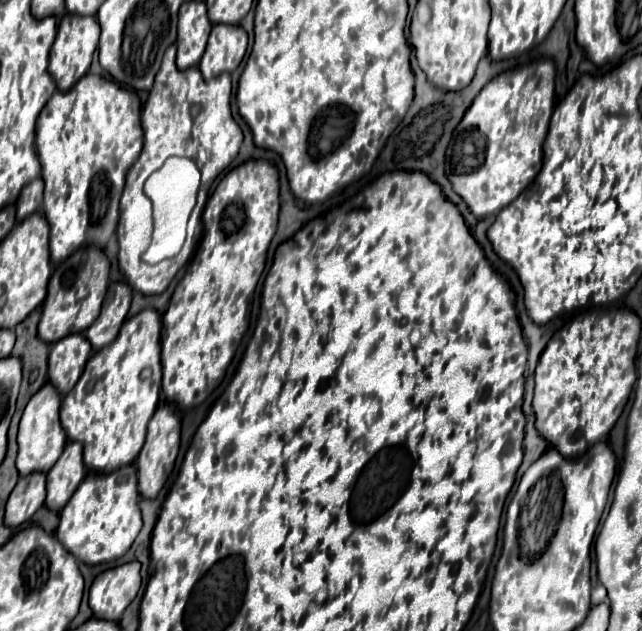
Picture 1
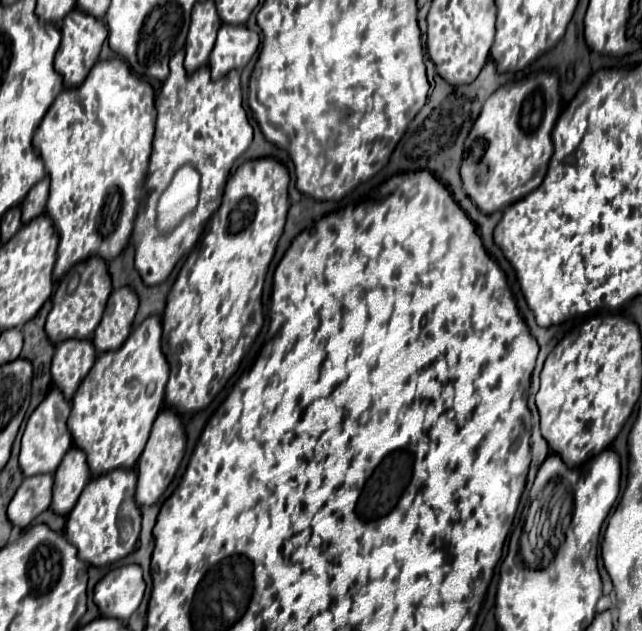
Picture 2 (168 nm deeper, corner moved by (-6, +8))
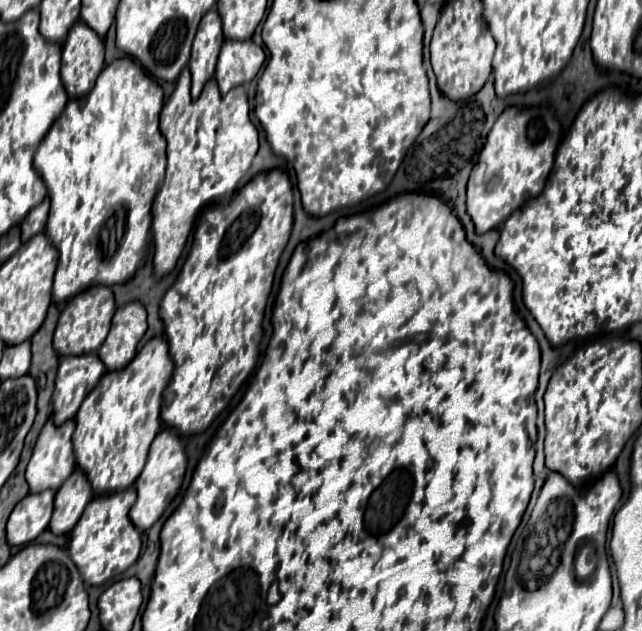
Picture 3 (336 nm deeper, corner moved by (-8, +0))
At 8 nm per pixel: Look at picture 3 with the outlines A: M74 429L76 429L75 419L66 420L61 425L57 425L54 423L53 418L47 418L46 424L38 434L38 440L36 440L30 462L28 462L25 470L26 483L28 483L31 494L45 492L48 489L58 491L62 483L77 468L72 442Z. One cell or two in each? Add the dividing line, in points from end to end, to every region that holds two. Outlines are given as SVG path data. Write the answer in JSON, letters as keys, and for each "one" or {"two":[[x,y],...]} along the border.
{"A":"one"}

